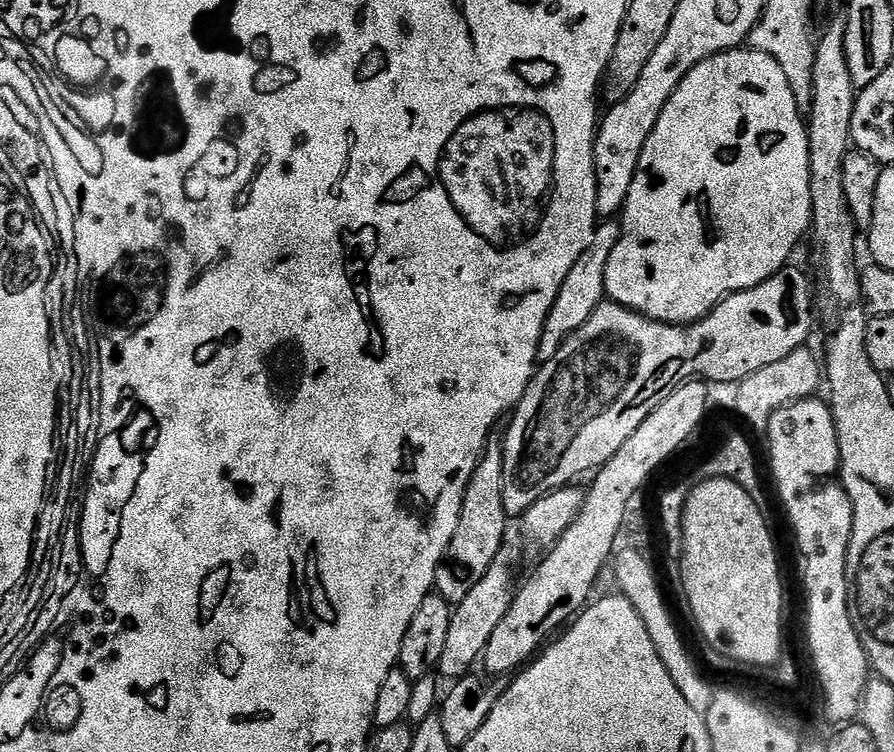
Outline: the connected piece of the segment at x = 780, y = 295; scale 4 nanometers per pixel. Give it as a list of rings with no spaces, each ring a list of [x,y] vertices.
[[[785,266],[781,268],[779,272],[774,273],[770,278],[766,278],[766,282],[762,282],[750,290],[742,290],[732,296],[727,296],[709,316],[702,317],[697,324],[691,326],[663,324],[657,320],[646,318],[637,312],[631,312],[629,308],[624,308],[621,304],[611,302],[600,304],[598,310],[594,310],[594,314],[590,314],[586,326],[576,330],[562,344],[562,350],[558,350],[558,354],[554,354],[554,358],[550,358],[550,362],[540,364],[537,367],[536,374],[526,390],[526,394],[520,399],[520,403],[514,409],[514,415],[511,417],[511,419],[513,418],[512,425],[509,426],[508,433],[502,437],[504,446],[502,502],[506,506],[509,517],[523,517],[525,510],[530,506],[534,506],[534,502],[538,502],[546,494],[555,492],[558,488],[571,485],[576,482],[579,476],[586,475],[585,477],[587,477],[589,474],[599,470],[606,462],[610,462],[610,458],[614,458],[614,454],[618,454],[618,450],[622,450],[622,442],[626,442],[626,438],[630,438],[630,434],[634,434],[634,430],[638,430],[638,426],[642,426],[642,422],[646,422],[648,415],[663,400],[670,398],[670,394],[675,388],[679,388],[681,384],[688,383],[697,374],[699,379],[711,382],[713,385],[716,383],[736,386],[750,374],[754,374],[766,366],[774,366],[774,362],[782,362],[782,358],[786,358],[786,354],[794,354],[794,350],[805,347],[809,343],[808,335],[812,332],[812,284],[808,281],[808,276],[802,269],[792,267]]]

